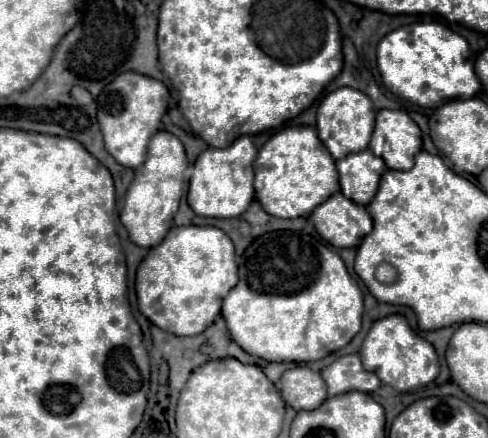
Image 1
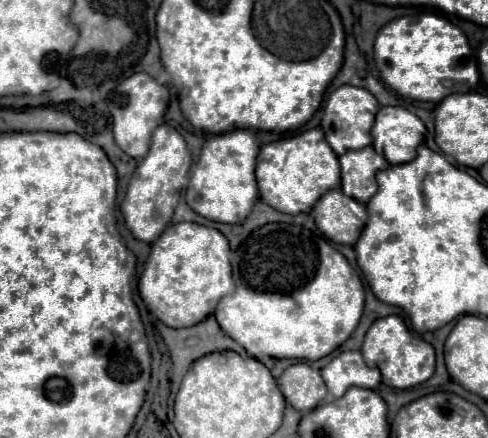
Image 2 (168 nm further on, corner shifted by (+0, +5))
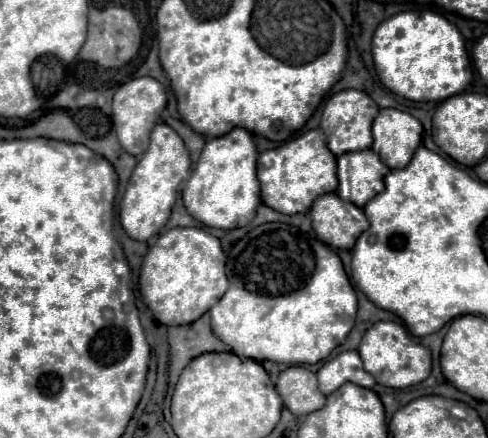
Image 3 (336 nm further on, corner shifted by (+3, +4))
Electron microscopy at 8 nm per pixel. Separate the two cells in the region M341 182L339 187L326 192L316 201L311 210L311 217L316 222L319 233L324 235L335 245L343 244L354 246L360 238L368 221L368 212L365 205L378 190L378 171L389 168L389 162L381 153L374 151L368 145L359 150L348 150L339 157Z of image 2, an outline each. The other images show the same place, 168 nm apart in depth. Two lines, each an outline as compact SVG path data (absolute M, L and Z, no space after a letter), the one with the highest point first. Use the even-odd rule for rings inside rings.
M368 145L359 150L348 150L339 157L340 188L348 197L366 205L378 190L378 171L389 168L389 162L381 153Z
M340 186L319 198L310 214L319 233L335 245L354 246L368 221L365 205L346 196Z

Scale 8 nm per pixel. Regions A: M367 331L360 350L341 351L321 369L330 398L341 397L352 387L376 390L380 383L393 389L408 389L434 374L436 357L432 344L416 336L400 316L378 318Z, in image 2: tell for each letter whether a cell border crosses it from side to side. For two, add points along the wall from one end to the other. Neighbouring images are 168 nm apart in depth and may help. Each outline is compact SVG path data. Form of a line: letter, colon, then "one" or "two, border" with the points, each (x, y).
A: two, border (360, 350), (363, 359), (368, 364), (374, 364), (378, 368), (381, 382)

